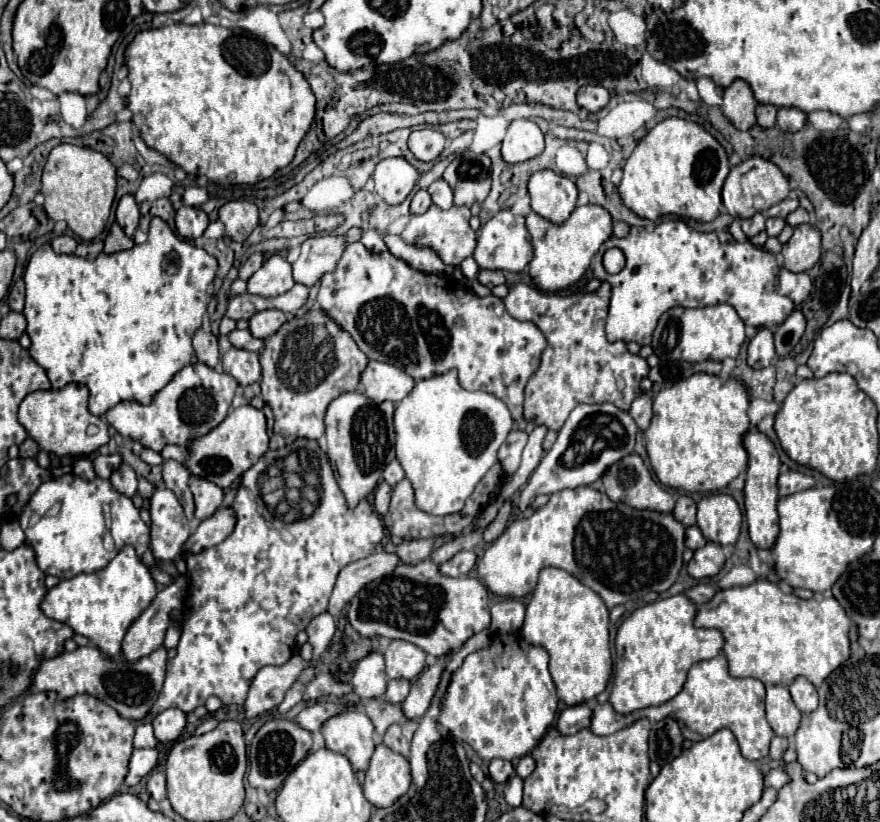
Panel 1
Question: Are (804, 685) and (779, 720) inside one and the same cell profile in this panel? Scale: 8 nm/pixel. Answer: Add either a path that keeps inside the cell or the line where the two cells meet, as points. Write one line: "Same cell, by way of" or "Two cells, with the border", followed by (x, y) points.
Two cells, with the border (787, 686), (788, 691), (792, 696), (792, 701), (794, 701), (796, 707), (803, 714)

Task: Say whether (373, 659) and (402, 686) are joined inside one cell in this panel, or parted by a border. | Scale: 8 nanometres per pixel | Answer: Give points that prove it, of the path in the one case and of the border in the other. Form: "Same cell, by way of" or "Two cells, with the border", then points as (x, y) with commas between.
Two cells, with the border (383, 698), (387, 691), (387, 680)

